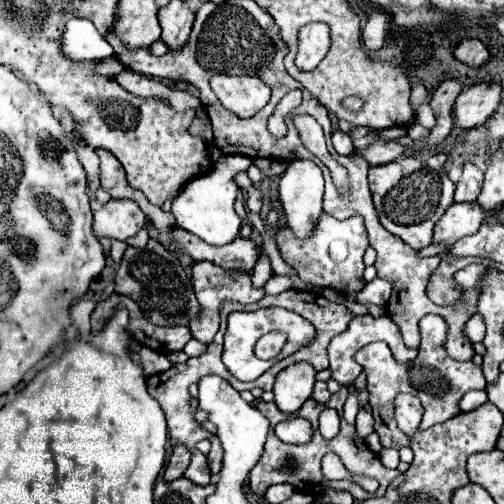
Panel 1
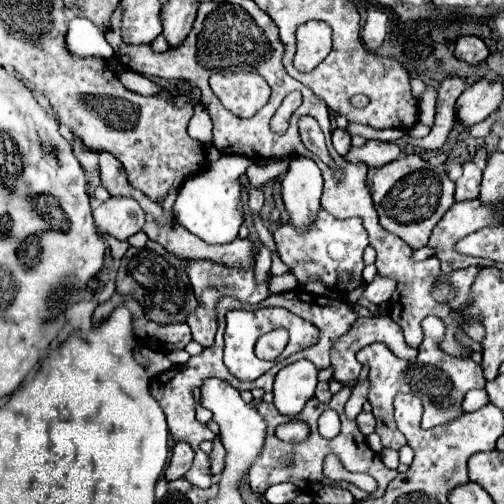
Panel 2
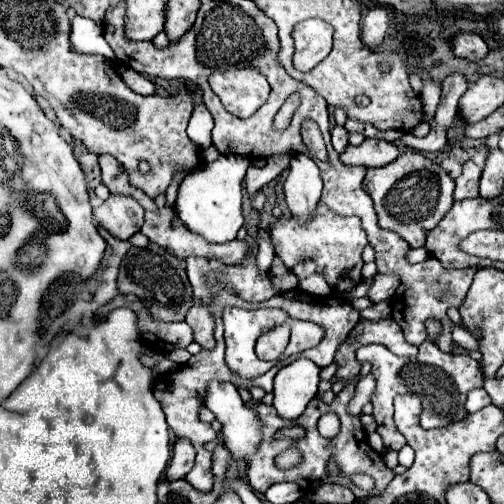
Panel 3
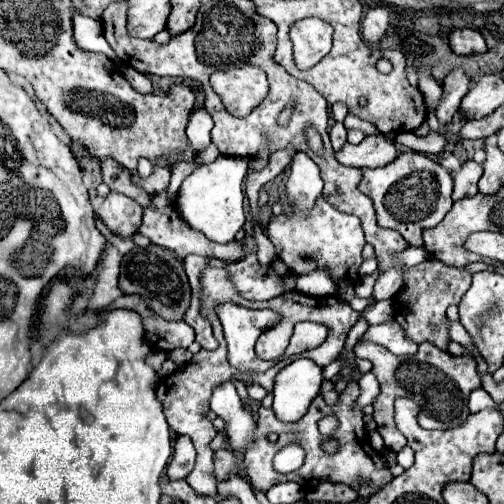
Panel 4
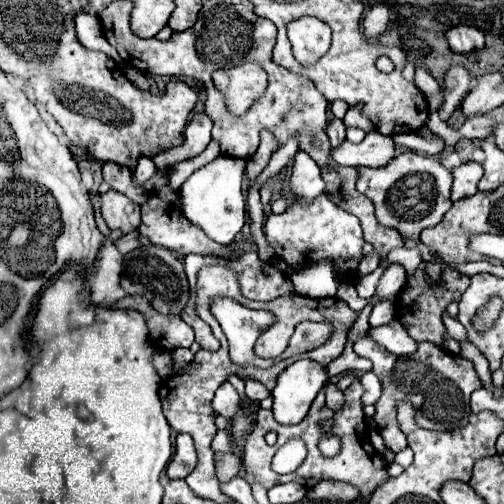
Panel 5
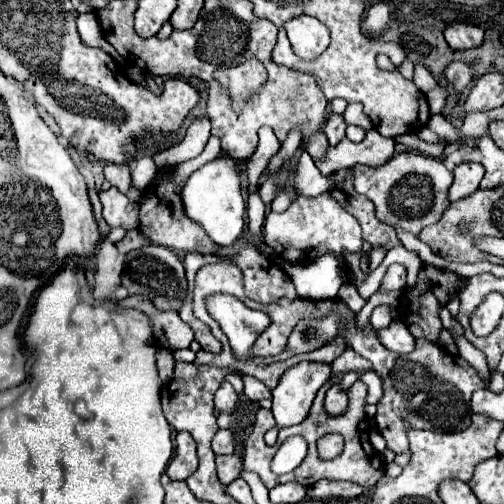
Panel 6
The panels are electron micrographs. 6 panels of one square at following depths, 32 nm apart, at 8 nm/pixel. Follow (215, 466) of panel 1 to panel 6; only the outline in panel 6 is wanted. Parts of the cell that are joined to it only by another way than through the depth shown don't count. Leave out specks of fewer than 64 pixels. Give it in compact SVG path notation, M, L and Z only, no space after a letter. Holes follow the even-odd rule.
M228 454L228 456L216 456L216 470L218 470L218 480L222 484L230 484L240 476L242 460L238 454Z

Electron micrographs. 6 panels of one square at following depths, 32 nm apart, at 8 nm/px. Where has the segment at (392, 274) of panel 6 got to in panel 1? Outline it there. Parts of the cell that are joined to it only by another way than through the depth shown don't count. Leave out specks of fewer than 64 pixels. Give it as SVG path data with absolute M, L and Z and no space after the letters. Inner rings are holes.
M374 278L372 282L368 282L360 294L356 296L356 302L358 304L378 304L378 306L384 306L388 302L388 296L392 292L392 284L388 284L388 280L380 280L380 278Z

